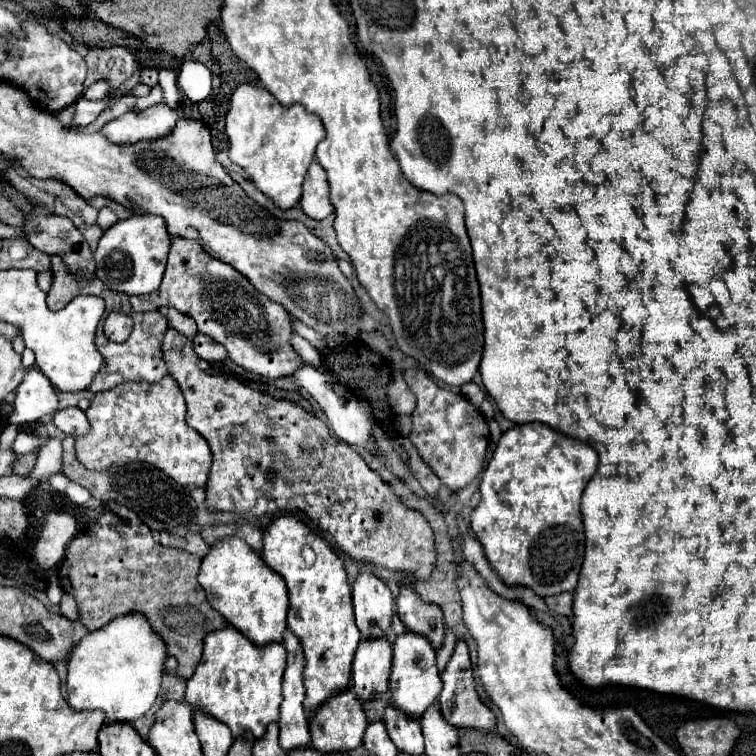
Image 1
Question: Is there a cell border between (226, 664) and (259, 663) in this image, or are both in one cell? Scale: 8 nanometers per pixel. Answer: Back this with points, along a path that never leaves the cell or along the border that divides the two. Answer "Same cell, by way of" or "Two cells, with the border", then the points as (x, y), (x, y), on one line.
Same cell, by way of (243, 663)

